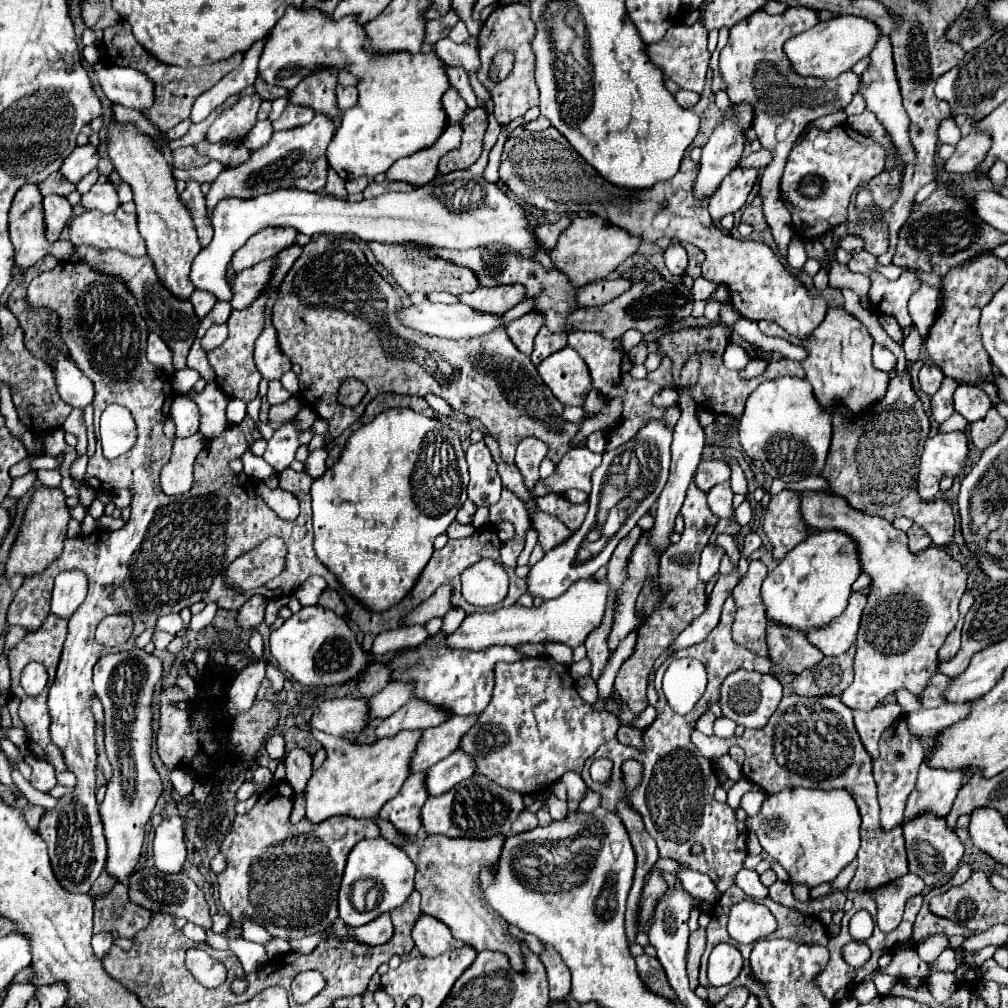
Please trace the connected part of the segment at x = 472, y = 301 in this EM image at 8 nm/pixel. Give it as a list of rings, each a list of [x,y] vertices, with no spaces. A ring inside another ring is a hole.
[[[503,285],[503,287],[479,287],[471,293],[457,295],[459,303],[469,305],[481,313],[505,313],[525,299],[523,285]]]

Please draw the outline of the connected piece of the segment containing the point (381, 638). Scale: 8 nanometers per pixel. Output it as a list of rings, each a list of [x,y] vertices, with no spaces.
[[[413,625],[407,627],[401,627],[401,629],[391,629],[391,631],[383,631],[381,635],[375,637],[373,641],[373,653],[375,655],[385,655],[389,651],[399,651],[403,647],[413,647],[415,643],[423,643],[425,637],[420,635],[422,627],[424,630],[424,635],[426,634],[425,628],[423,626]]]

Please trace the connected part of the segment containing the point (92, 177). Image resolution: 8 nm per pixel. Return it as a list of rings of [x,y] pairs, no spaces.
[[[93,169],[87,177],[83,177],[79,183],[77,183],[77,191],[83,195],[83,193],[87,193],[95,183],[97,183],[97,177],[99,177],[99,169]]]

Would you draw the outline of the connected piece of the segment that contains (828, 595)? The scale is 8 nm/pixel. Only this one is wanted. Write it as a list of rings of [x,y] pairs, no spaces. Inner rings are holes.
[[[815,531],[765,577],[763,605],[767,619],[791,629],[809,631],[827,625],[843,613],[851,595],[851,585],[859,577],[859,557],[855,543],[841,531]]]

